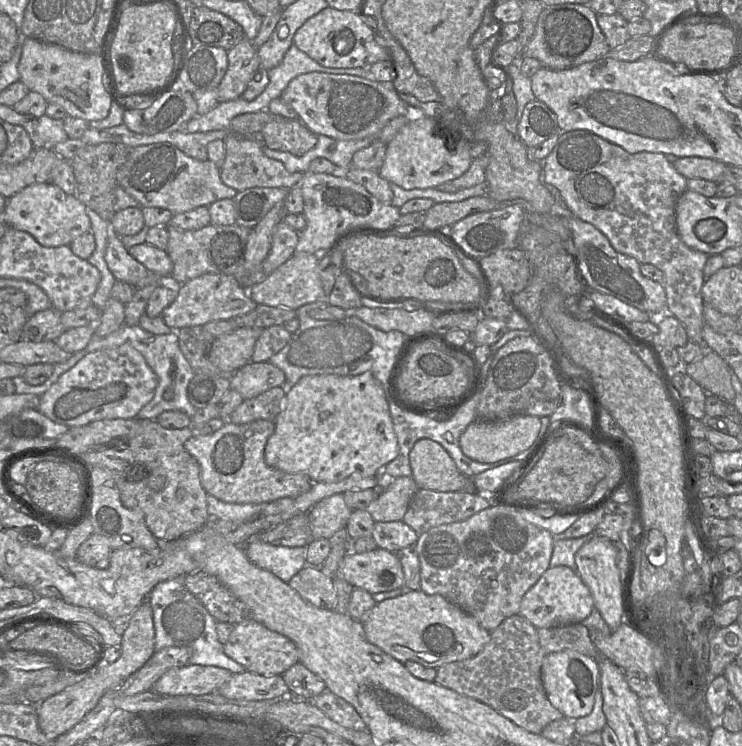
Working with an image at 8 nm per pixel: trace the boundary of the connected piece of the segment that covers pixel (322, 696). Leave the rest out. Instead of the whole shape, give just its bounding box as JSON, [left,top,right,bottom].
[308,689,367,730]

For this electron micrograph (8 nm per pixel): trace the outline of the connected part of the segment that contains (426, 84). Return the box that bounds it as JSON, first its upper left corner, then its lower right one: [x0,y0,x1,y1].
[392,64,441,102]

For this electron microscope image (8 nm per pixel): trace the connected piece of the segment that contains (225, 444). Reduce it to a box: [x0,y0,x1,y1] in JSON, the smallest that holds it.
[184,420,315,504]

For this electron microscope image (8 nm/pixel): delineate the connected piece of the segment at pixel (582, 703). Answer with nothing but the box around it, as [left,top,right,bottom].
[541,649,599,719]

